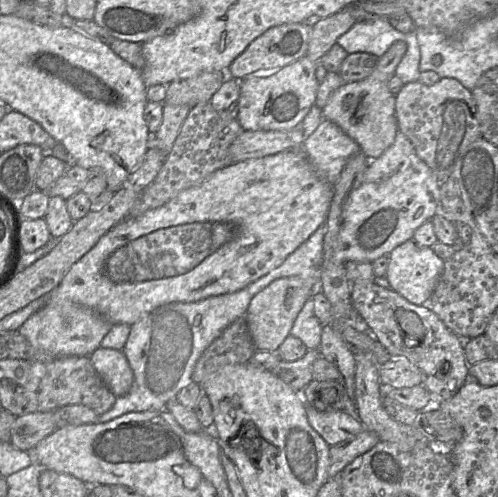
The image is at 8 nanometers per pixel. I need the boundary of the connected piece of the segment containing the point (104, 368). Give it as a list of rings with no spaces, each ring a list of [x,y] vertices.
[[[99,347],[90,355],[90,359],[116,397],[124,396],[130,391],[134,374],[123,350]]]

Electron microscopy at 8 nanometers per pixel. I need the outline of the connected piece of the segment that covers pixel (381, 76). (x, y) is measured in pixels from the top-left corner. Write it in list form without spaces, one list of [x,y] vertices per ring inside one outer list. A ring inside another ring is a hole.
[[[396,41],[378,59],[373,72],[365,79],[343,83],[330,96],[322,108],[323,118],[338,125],[360,147],[369,158],[379,157],[394,141],[398,131],[395,115],[395,95],[390,91],[388,82],[407,49],[403,41]]]

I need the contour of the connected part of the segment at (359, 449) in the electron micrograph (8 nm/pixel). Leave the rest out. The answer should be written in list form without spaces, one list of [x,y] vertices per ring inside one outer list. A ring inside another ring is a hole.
[[[365,429],[354,437],[330,446],[329,479],[341,474],[355,458],[369,451],[378,442],[380,439],[377,434]]]

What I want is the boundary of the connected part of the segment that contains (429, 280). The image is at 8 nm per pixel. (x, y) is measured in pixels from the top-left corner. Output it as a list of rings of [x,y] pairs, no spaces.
[[[408,239],[389,252],[386,278],[390,288],[406,300],[416,305],[424,305],[430,299],[443,268],[444,260],[430,246],[418,245],[413,239]]]

